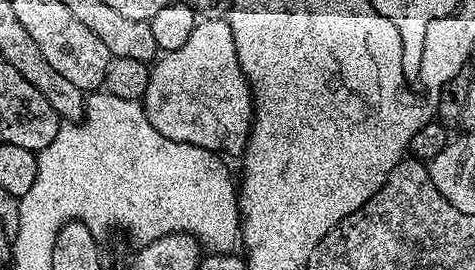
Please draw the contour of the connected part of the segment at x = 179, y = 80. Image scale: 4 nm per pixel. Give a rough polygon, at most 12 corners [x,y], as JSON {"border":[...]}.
{"border":[[229,20],[153,62],[141,105],[167,139],[245,153],[254,98]]}

